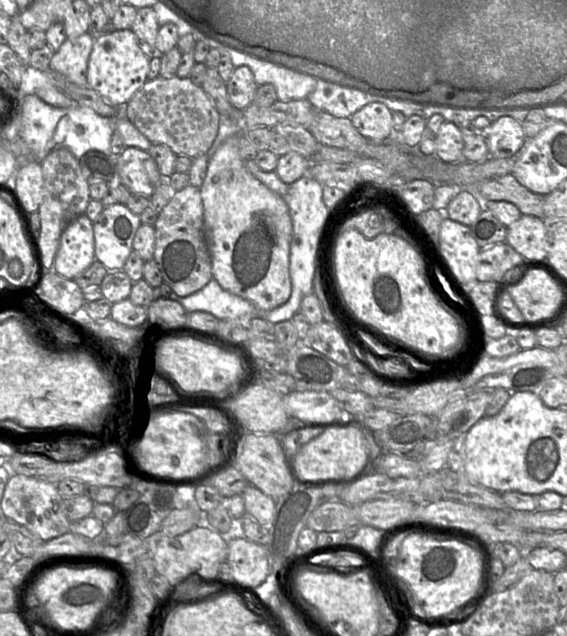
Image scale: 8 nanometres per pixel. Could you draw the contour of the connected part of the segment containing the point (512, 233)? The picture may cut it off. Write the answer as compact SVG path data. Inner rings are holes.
M522 214L508 226L506 242L525 259L546 259L547 227L544 219Z

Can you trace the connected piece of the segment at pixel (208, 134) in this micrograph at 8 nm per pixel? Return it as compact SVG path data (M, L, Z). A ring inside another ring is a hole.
M157 76L147 80L127 102L123 115L152 144L165 144L178 155L192 159L206 154L215 141L221 115L203 88L194 84L189 77Z

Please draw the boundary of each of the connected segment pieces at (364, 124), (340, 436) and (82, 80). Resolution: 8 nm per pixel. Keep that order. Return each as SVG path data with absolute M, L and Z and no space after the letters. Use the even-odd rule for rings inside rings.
M382 103L366 104L350 119L356 131L368 140L385 141L394 135L391 111Z
M329 426L303 445L292 458L285 461L299 483L310 483L318 479L352 476L365 469L368 463L365 432L356 426Z
M88 31L76 38L67 38L52 56L49 69L78 86L87 86L86 74L94 36Z

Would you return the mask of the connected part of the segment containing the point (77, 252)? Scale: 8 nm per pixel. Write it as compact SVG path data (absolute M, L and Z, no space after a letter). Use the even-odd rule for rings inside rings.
M84 213L64 228L53 270L74 279L96 260L93 221Z

